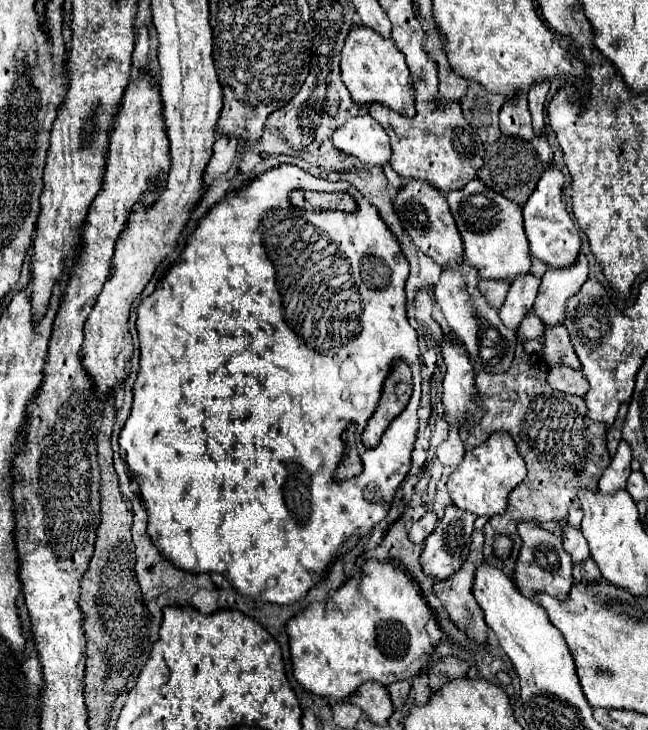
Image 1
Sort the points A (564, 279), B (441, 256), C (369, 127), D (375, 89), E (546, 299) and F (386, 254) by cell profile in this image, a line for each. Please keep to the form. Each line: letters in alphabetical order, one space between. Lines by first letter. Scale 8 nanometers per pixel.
A E
B
C
D
F

